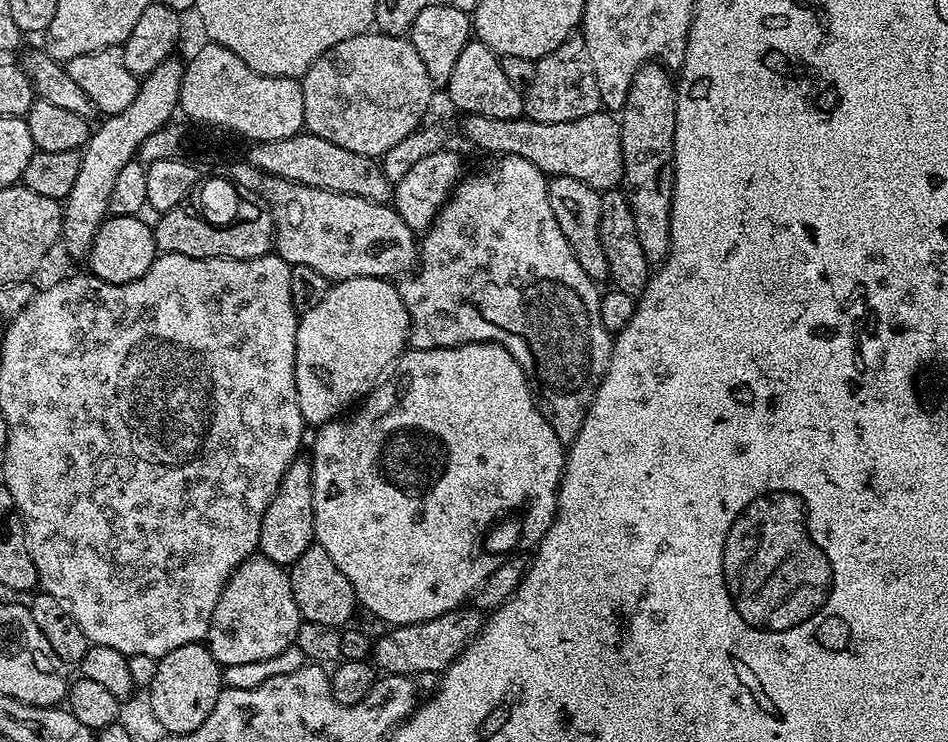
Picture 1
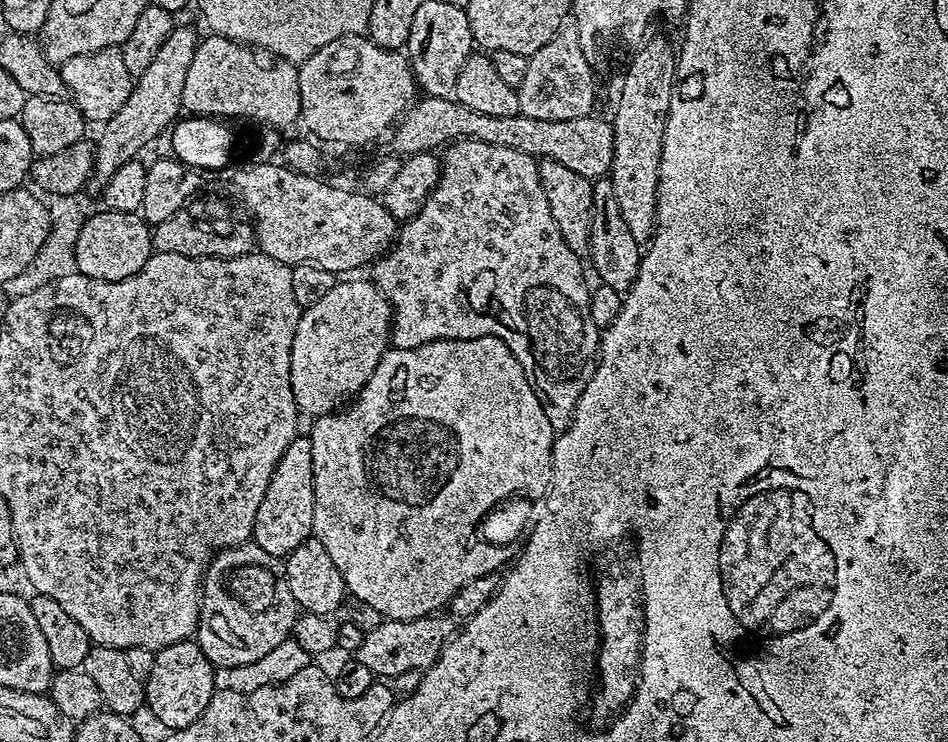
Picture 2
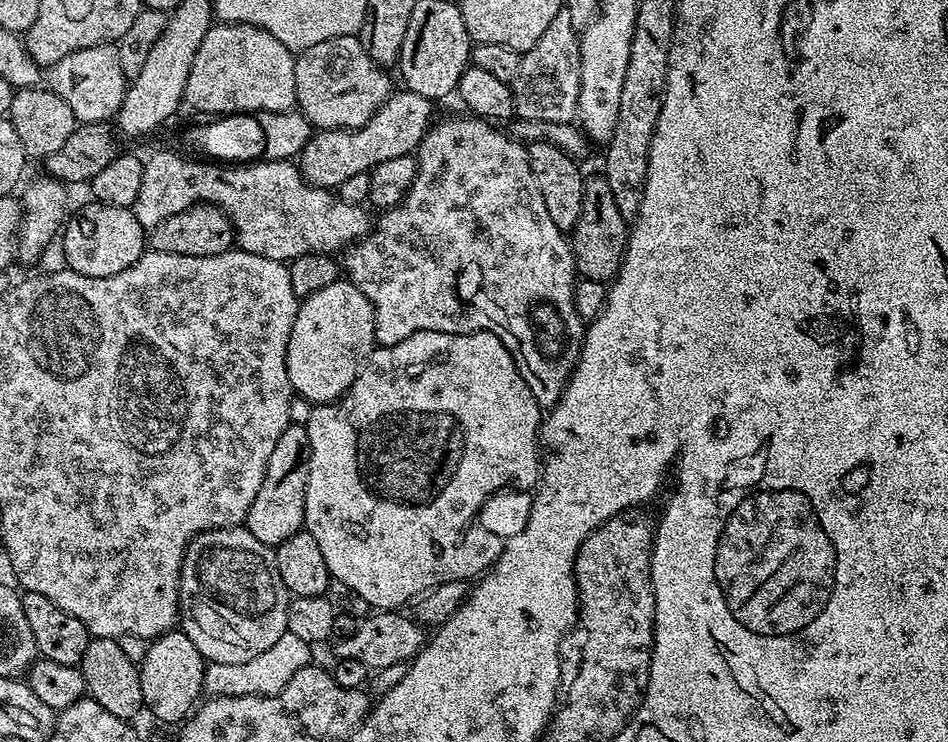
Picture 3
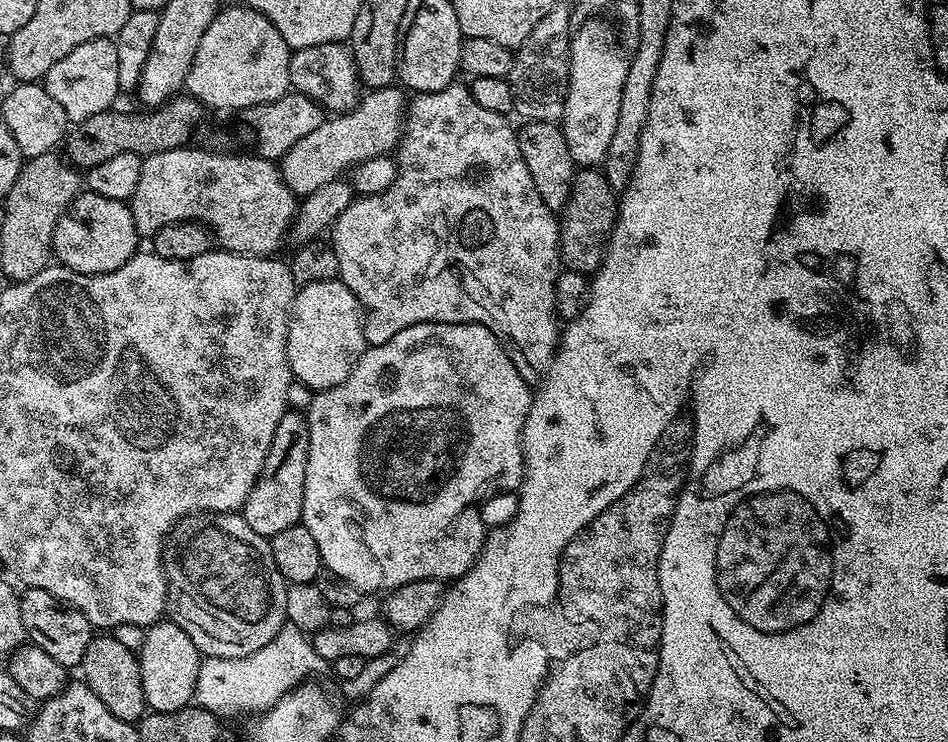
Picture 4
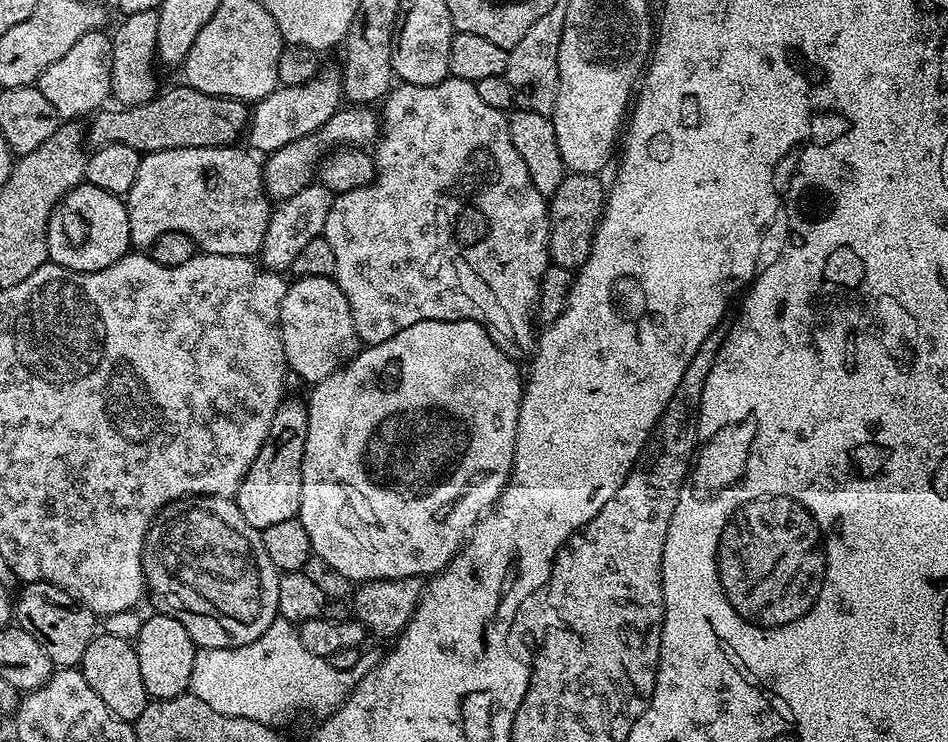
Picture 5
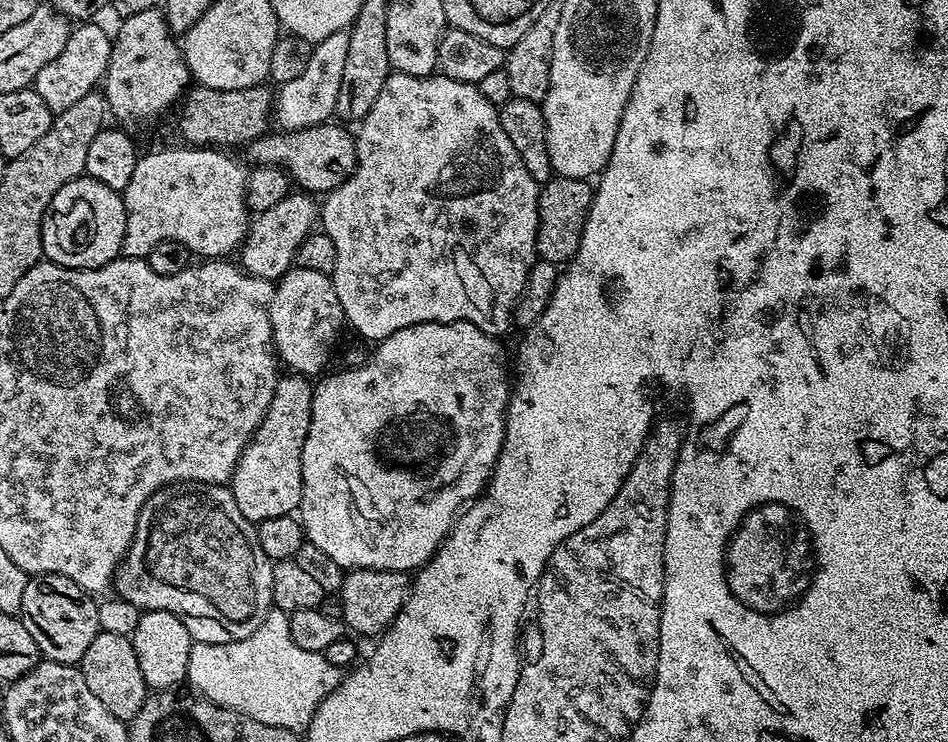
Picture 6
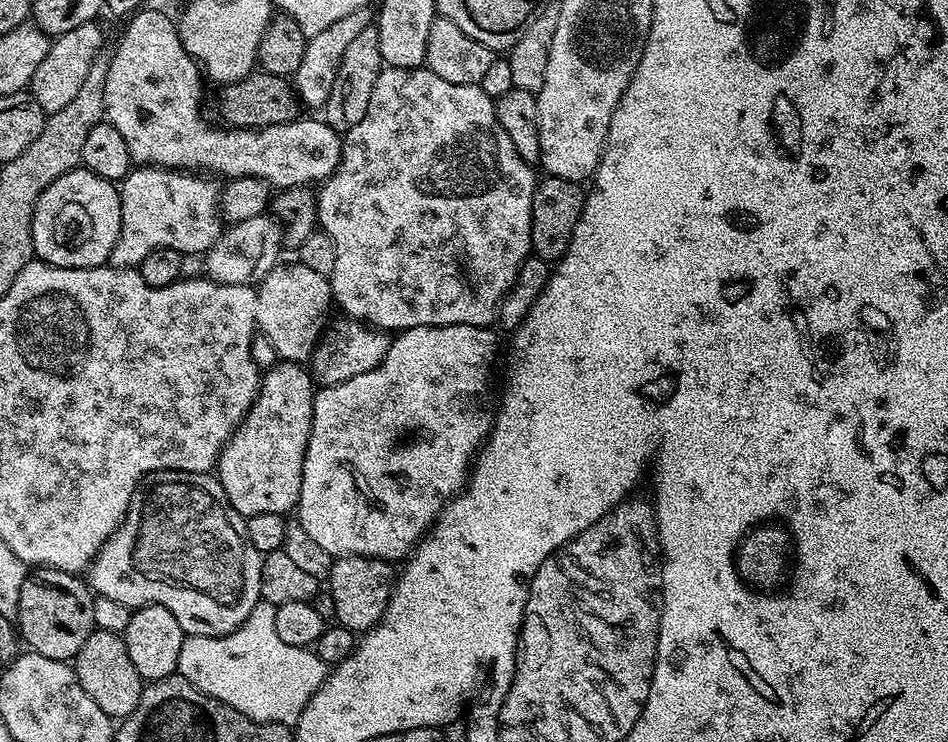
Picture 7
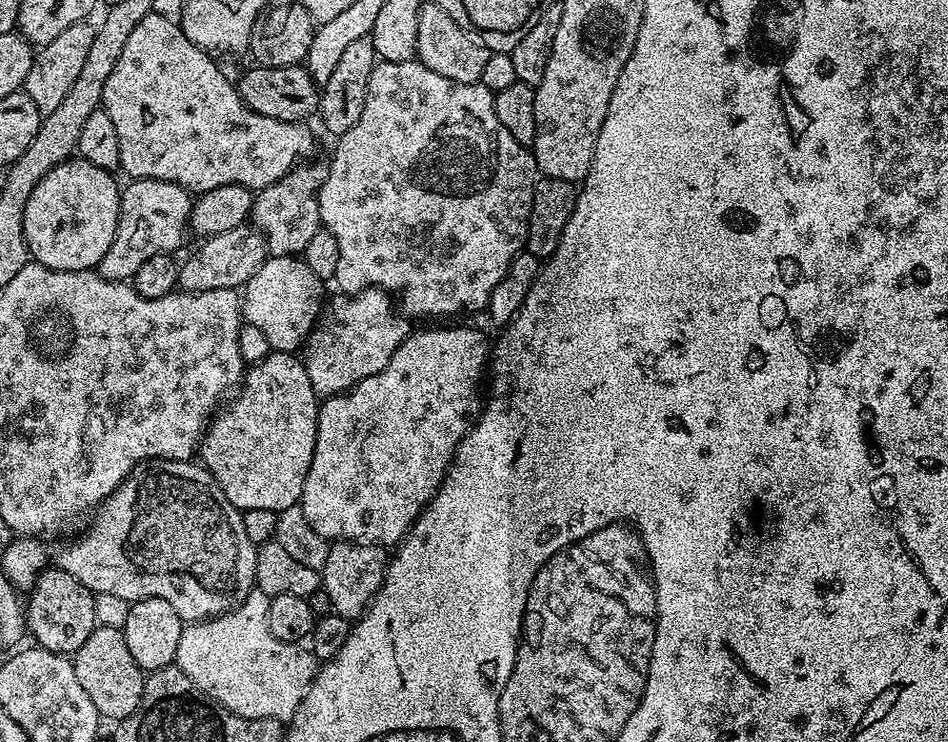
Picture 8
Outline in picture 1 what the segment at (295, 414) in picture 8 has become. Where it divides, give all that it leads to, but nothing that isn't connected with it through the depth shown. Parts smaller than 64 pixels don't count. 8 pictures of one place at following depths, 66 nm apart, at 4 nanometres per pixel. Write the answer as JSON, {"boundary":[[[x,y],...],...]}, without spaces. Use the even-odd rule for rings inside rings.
{"boundary":[[[295,458],[290,462],[286,474],[282,474],[282,482],[262,514],[258,552],[270,562],[291,566],[313,543],[312,462],[308,458]]]}

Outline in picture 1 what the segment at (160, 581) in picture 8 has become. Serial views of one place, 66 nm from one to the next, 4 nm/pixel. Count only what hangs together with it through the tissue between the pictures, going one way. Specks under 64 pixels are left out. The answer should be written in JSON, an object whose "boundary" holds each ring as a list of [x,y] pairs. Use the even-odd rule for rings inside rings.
{"boundary":[[[253,554],[243,560],[224,583],[210,617],[206,647],[224,668],[262,662],[293,647],[301,623],[302,617],[294,602],[288,572],[266,557]]]}

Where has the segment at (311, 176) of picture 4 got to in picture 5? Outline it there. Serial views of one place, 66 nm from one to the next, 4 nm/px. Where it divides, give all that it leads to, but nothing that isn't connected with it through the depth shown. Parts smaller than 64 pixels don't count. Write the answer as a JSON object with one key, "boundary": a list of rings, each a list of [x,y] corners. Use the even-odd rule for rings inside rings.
{"boundary":[[[344,106],[339,112],[332,115],[330,122],[326,122],[326,126],[319,128],[314,134],[306,134],[306,138],[298,138],[286,146],[282,146],[277,152],[271,153],[262,164],[264,192],[269,200],[273,202],[289,200],[294,198],[294,194],[298,194],[298,190],[302,190],[306,185],[313,183],[317,179],[318,165],[325,150],[341,146],[371,145],[379,137],[380,121],[381,117],[375,107]]]}

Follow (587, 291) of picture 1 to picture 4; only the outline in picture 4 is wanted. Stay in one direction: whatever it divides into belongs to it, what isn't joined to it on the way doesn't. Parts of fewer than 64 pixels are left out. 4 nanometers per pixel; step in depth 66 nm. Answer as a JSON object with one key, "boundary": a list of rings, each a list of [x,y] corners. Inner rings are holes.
{"boundary":[[[453,82],[437,92],[421,92],[413,95],[406,104],[404,134],[394,153],[396,177],[394,182],[382,194],[373,196],[357,195],[338,214],[338,218],[330,229],[330,243],[336,251],[340,274],[338,279],[345,284],[358,298],[364,318],[364,339],[369,345],[390,342],[398,330],[406,330],[415,324],[481,324],[486,326],[500,339],[500,345],[510,354],[514,366],[518,366],[518,374],[530,386],[543,381],[562,335],[562,324],[556,321],[556,283],[562,271],[560,258],[560,225],[557,213],[548,209],[542,202],[542,194],[538,194],[538,186],[534,186],[534,178],[530,178],[530,170],[526,170],[526,161],[522,159],[522,150],[518,150],[517,129],[508,125],[508,116],[500,116],[494,110],[486,110],[474,102],[471,87]]]}

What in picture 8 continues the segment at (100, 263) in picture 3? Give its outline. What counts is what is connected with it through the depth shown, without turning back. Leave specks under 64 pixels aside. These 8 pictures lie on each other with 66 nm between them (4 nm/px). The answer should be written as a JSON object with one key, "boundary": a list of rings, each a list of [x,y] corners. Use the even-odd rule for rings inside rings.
{"boundary":[[[79,158],[63,160],[51,168],[34,186],[24,211],[24,237],[28,243],[28,255],[35,263],[62,270],[63,272],[87,272],[102,262],[110,242],[114,242],[114,230],[118,226],[120,213],[121,185],[116,185],[117,177],[90,162]]]}

